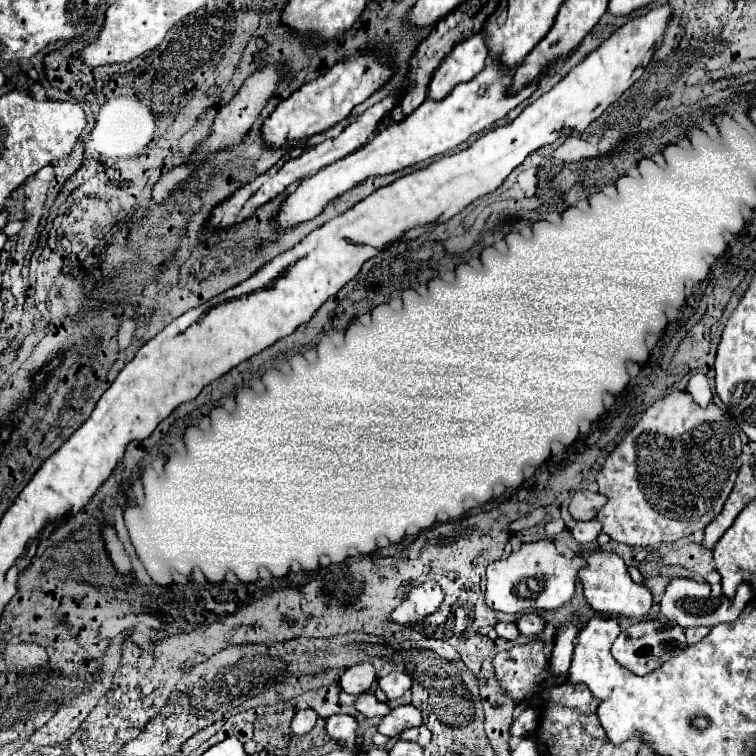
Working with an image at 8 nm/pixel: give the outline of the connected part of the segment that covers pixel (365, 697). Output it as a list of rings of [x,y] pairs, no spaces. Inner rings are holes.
[[[361,693],[357,695],[357,701],[355,701],[355,709],[359,713],[363,713],[365,717],[383,717],[389,713],[389,705],[387,703],[379,703],[375,699],[375,695],[371,693]]]

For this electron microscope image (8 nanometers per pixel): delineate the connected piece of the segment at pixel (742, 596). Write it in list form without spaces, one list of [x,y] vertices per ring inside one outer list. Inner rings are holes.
[[[673,579],[671,585],[667,587],[663,599],[661,599],[661,613],[669,619],[679,623],[683,629],[687,627],[697,627],[697,625],[707,625],[715,627],[719,623],[735,621],[747,601],[751,599],[753,589],[747,583],[741,583],[737,587],[737,595],[733,599],[721,597],[721,585],[709,585],[709,583],[695,583],[691,579]]]

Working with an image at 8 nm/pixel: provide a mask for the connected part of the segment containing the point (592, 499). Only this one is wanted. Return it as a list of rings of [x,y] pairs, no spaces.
[[[581,489],[573,495],[571,503],[569,503],[569,513],[573,519],[577,521],[589,521],[589,519],[595,519],[597,511],[607,503],[607,497],[605,495],[599,495],[599,493],[593,493],[593,491],[587,491],[587,489]]]

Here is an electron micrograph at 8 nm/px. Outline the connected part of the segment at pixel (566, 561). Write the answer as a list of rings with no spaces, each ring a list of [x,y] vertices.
[[[549,539],[523,543],[519,551],[513,551],[509,557],[497,559],[487,567],[485,601],[491,609],[503,613],[521,615],[527,611],[555,611],[573,597],[579,567],[583,567],[581,557],[559,555]]]

